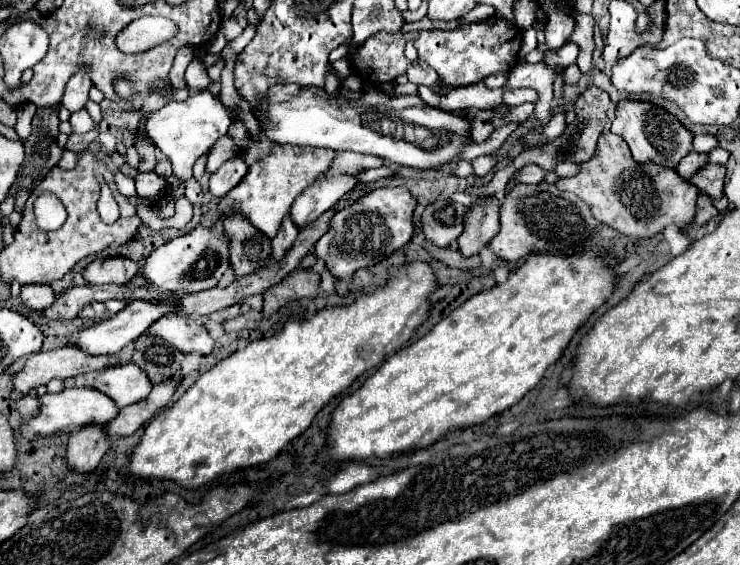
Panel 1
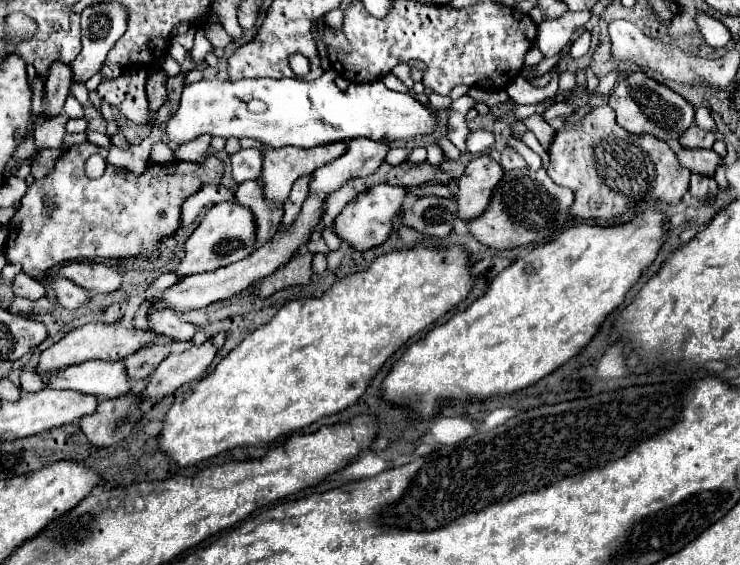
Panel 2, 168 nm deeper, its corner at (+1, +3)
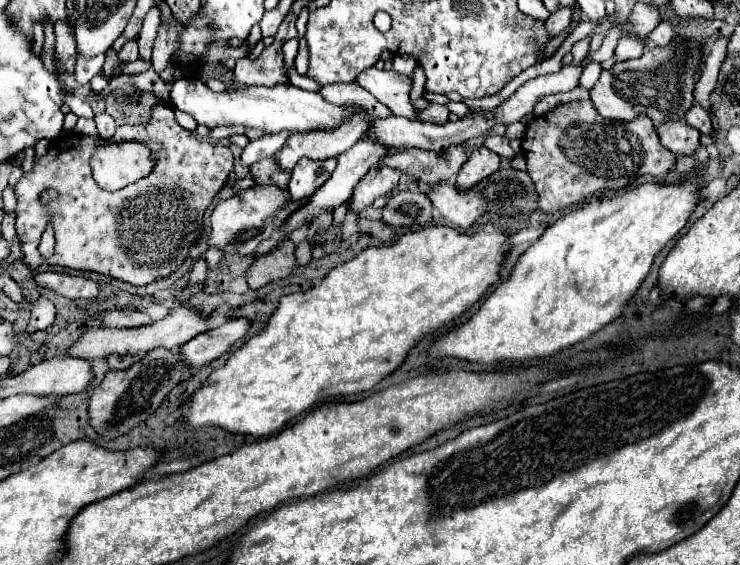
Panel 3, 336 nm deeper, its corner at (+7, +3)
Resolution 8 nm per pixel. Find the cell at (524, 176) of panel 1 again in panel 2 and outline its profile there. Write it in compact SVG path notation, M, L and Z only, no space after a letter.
M508 147L502 151L502 161L500 161L500 165L502 165L504 171L514 171L514 169L524 169L524 167L528 167L526 161L524 161L516 151L512 151L512 149L508 149Z

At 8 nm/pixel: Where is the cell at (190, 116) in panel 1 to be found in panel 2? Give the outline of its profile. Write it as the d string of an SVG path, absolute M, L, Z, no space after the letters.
M333 68L325 71L314 81L300 79L242 79L242 81L218 81L218 79L202 79L190 83L182 91L182 99L170 121L166 123L166 137L172 145L184 145L200 135L212 137L250 137L260 141L266 147L318 147L336 141L352 141L358 137L368 137L374 141L386 141L390 145L398 141L410 141L416 135L438 135L438 117L430 105L416 101L410 93L390 91L382 81L374 83L350 83L346 91L336 87L335 79L339 73Z

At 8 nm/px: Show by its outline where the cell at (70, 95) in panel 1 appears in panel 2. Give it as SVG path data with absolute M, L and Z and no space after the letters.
M98 3L82 11L82 51L72 63L72 75L76 83L86 83L94 73L102 69L102 63L114 43L126 31L126 11L118 3Z

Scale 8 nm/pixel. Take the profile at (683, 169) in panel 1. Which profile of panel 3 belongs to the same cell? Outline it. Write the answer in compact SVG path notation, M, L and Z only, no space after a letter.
M694 103L692 109L688 111L686 115L686 123L696 127L700 133L704 135L712 135L712 123L710 123L710 113L700 105L700 103Z

